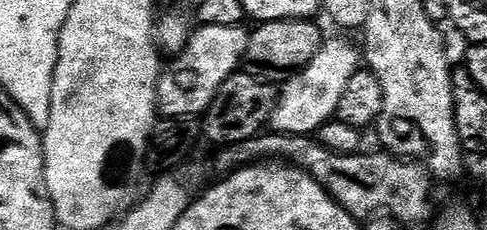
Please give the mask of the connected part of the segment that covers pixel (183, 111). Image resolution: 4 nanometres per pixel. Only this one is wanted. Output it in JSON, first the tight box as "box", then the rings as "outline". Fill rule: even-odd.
{"box":[158,25,249,121],"outline":[[[200,25],[188,37],[188,43],[179,55],[160,72],[158,85],[158,111],[161,116],[177,121],[187,120],[188,115],[203,116],[214,101],[218,89],[231,75],[237,74],[239,65],[248,54],[249,32],[243,26]]]}

